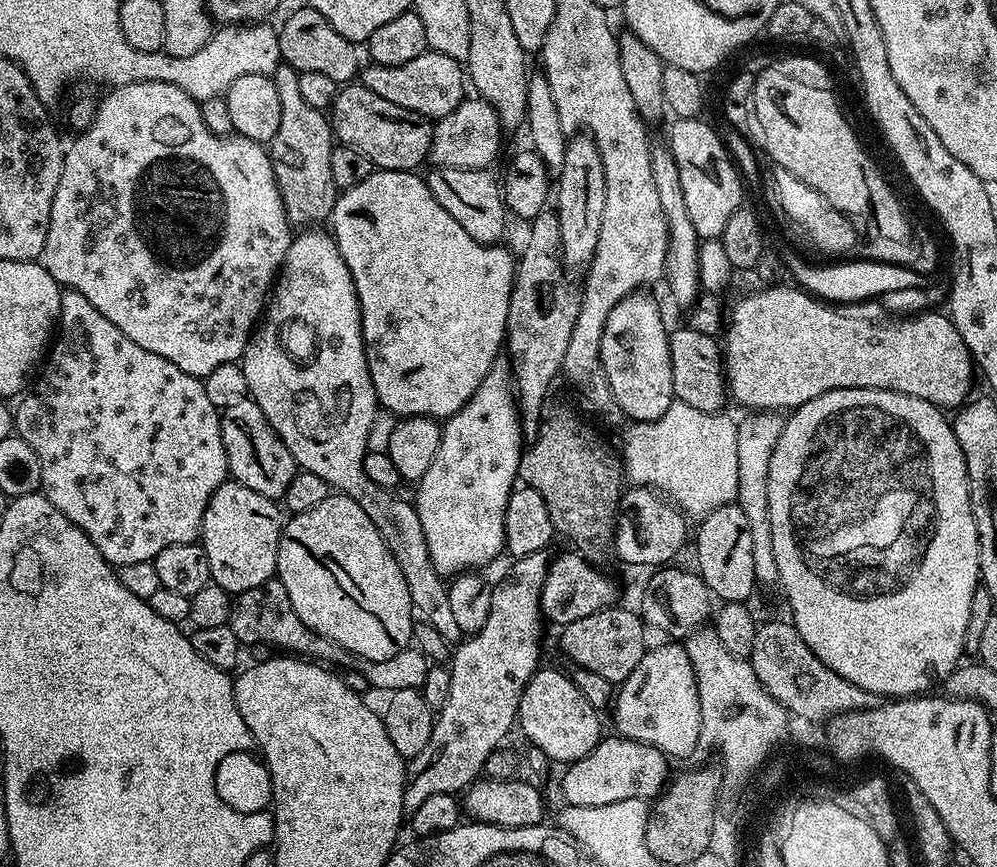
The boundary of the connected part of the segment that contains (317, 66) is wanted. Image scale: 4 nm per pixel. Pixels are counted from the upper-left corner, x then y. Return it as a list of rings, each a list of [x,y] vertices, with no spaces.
[[[307,6],[296,8],[284,20],[284,25],[279,25],[278,46],[280,47],[280,59],[289,64],[298,73],[309,72],[310,74],[326,74],[334,78],[338,86],[343,86],[357,79],[361,71],[360,56],[356,53],[357,45],[347,40],[318,10]]]

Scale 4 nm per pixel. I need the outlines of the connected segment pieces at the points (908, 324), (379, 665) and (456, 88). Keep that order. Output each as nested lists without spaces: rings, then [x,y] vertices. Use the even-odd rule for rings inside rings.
[[[764,286],[753,296],[742,297],[733,306],[732,317],[729,315],[726,320],[728,341],[722,344],[726,387],[733,401],[748,408],[744,410],[775,413],[779,413],[780,408],[795,410],[830,390],[843,388],[873,388],[910,394],[941,410],[956,410],[965,403],[967,392],[972,388],[974,361],[962,334],[958,334],[943,311],[927,310],[894,318],[879,299],[833,304],[799,287],[784,287]]]
[[[279,578],[262,582],[262,586],[254,586],[254,590],[239,593],[231,601],[228,625],[240,639],[241,645],[277,644],[280,650],[288,654],[295,654],[297,657],[307,658],[312,662],[323,662],[325,665],[335,666],[337,669],[349,668],[350,671],[364,676],[366,683],[381,688],[384,694],[411,688],[423,689],[430,667],[428,657],[415,646],[404,648],[398,654],[394,654],[394,658],[385,660],[364,660],[361,656],[355,656],[353,652],[347,652],[342,645],[326,639],[310,626],[306,626],[306,622],[302,622],[302,618],[298,618],[298,614],[290,602],[290,594],[286,594],[286,586],[282,586]]]
[[[431,50],[418,54],[418,58],[410,62],[402,62],[402,66],[369,63],[363,69],[362,82],[374,90],[378,98],[386,98],[386,102],[394,102],[394,106],[402,106],[406,110],[421,112],[425,118],[450,114],[466,99],[466,72],[461,61]]]

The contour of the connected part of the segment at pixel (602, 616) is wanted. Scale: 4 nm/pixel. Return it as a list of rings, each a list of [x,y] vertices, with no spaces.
[[[620,607],[603,608],[590,614],[590,618],[578,618],[578,622],[565,624],[561,631],[564,633],[560,636],[560,644],[575,667],[597,672],[613,682],[623,682],[634,666],[638,666],[646,651],[643,619],[633,609],[632,613],[630,609]]]

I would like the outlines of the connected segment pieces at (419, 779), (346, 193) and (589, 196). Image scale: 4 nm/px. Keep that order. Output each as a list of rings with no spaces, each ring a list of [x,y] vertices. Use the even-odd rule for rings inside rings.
[[[535,552],[529,556],[517,556],[511,561],[512,569],[505,574],[500,580],[500,585],[492,588],[492,597],[490,598],[490,618],[486,618],[486,626],[482,626],[480,632],[476,632],[473,636],[467,637],[451,653],[450,656],[450,698],[446,698],[446,706],[438,709],[438,715],[435,717],[432,733],[430,734],[430,742],[426,742],[426,747],[422,749],[422,754],[411,757],[410,763],[406,768],[406,779],[404,782],[404,807],[409,813],[418,810],[418,806],[422,806],[422,802],[426,802],[426,798],[430,798],[430,794],[460,794],[467,789],[468,785],[473,783],[483,773],[486,766],[486,760],[490,758],[490,754],[494,754],[497,748],[505,743],[504,740],[508,736],[508,731],[514,728],[520,715],[520,699],[526,690],[526,686],[530,682],[532,675],[537,672],[540,660],[540,644],[536,641],[536,627],[542,621],[542,613],[540,610],[540,595],[542,594],[542,586],[544,579],[548,573],[549,557],[544,552]]]
[[[373,170],[358,186],[343,189],[337,195],[336,205],[330,217],[331,235],[334,237],[338,250],[346,262],[352,275],[356,297],[360,303],[360,317],[362,318],[362,334],[364,335],[364,353],[370,370],[372,385],[376,391],[376,399],[383,411],[391,412],[397,418],[405,416],[431,416],[433,418],[447,418],[454,415],[465,402],[478,390],[478,386],[486,378],[492,368],[492,363],[502,352],[502,345],[506,340],[508,330],[508,307],[512,285],[516,279],[517,261],[500,260],[499,247],[490,244],[480,244],[434,198],[428,188],[427,179],[423,175],[411,172],[395,172],[394,170]]]
[[[576,134],[569,139],[568,149],[566,150],[566,158],[562,161],[562,170],[560,171],[558,177],[558,183],[560,183],[560,185],[558,185],[557,188],[555,185],[554,188],[554,211],[556,213],[556,217],[558,218],[558,230],[560,231],[560,262],[562,265],[562,272],[567,279],[569,276],[570,279],[577,279],[576,281],[579,281],[581,277],[587,273],[588,267],[592,265],[592,259],[594,258],[596,247],[600,241],[600,235],[602,234],[602,214],[606,210],[606,170],[602,166],[602,154],[598,150],[596,139],[587,134]]]

